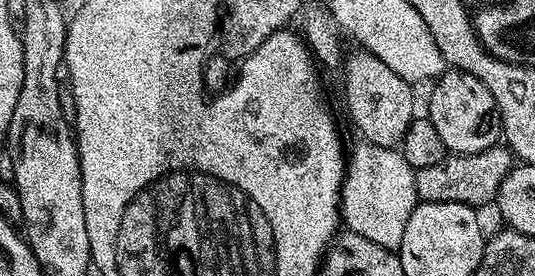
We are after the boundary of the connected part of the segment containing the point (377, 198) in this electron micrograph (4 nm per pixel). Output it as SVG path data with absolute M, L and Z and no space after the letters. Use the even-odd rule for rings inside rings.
M359 143L345 161L343 191L339 198L341 221L350 232L365 235L373 243L395 251L405 235L405 223L413 215L419 196L415 190L415 170L398 148L386 149Z

